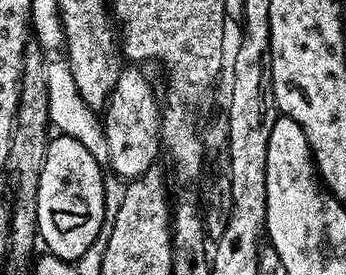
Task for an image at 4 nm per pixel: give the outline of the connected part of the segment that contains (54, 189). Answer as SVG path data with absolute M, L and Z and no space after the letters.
M57 133L51 139L46 148L46 160L38 180L38 220L36 229L41 243L46 245L47 253L59 258L62 254L77 254L80 258L86 248L93 243L94 238L98 236L98 230L103 222L103 180L105 171L96 161L94 156L86 150L85 145L80 144L78 140L72 139L70 135Z

